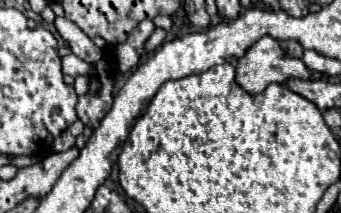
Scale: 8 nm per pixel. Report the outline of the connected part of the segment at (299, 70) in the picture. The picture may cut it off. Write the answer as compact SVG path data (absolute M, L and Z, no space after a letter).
M271 36L257 40L235 66L235 82L249 94L263 92L269 84L283 84L287 78L321 78L311 72L303 60L289 58Z

